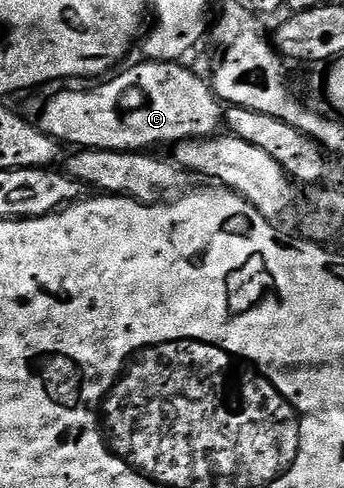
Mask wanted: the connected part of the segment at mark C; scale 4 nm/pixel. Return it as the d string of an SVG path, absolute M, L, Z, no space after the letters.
M140 60L140 65L128 64L122 71L116 72L114 75L108 76L96 89L67 89L71 87L63 87L60 93L55 93L43 105L43 110L37 116L37 124L41 131L45 131L45 135L49 135L53 139L57 139L64 146L78 147L79 149L112 149L113 151L147 151L152 147L150 145L167 145L174 146L177 141L184 141L190 137L213 137L220 132L221 126L224 124L223 111L224 106L215 95L215 90L211 88L206 80L203 81L191 69L186 69L186 64L176 63L173 61L148 61Z

